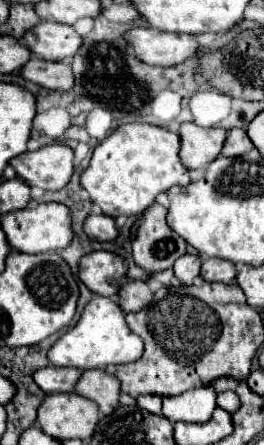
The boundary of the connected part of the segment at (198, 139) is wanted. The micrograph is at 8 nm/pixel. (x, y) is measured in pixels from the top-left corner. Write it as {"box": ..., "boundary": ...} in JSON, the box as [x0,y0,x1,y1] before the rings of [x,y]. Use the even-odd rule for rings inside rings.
{"box":[180,122,224,168],"boundary":[[[192,122],[180,126],[180,160],[186,168],[206,168],[222,150],[224,128],[200,128]]]}

